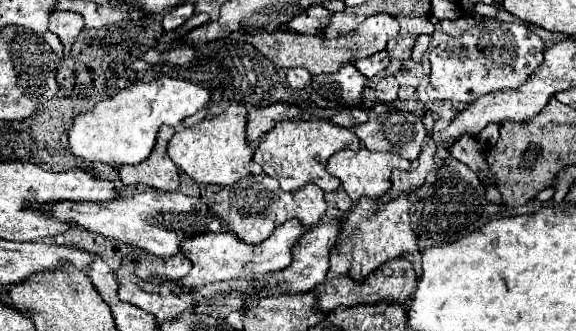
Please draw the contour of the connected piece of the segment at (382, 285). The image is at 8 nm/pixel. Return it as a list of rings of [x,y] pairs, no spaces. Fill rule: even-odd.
[[[394,258],[388,260],[386,264],[382,264],[378,270],[374,270],[366,280],[352,280],[340,276],[328,282],[322,282],[320,286],[316,286],[316,308],[320,312],[330,312],[338,306],[354,306],[354,304],[374,304],[380,300],[390,300],[390,302],[400,302],[404,304],[410,294],[414,292],[416,286],[416,272],[412,268],[412,264],[404,258]]]

